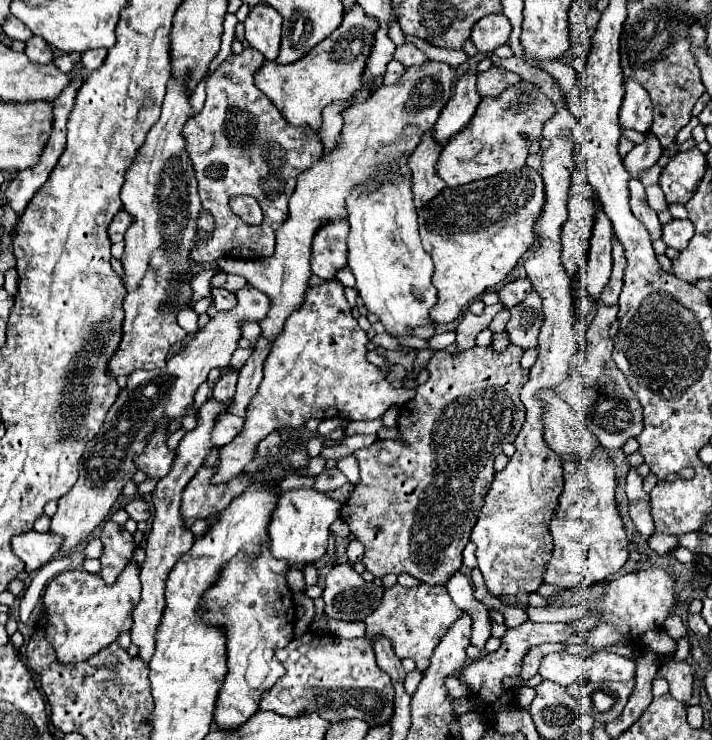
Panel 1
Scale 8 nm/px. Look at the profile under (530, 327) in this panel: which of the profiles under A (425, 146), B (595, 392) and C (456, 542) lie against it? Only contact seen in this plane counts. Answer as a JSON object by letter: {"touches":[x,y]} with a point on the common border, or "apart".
{"A":"apart","B":"apart","C":{"touches":[516,345]}}

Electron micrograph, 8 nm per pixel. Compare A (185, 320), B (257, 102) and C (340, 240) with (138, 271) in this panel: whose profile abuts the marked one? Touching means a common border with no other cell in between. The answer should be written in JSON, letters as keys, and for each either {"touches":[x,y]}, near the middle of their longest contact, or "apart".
{"A":{"touches":[177,318]},"B":{"touches":[191,163]},"C":"apart"}

